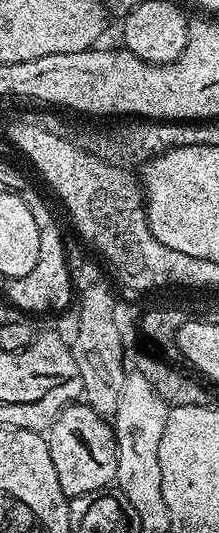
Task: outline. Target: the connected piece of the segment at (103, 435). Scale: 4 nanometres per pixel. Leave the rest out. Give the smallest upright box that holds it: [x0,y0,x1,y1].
[47,404,117,499]

